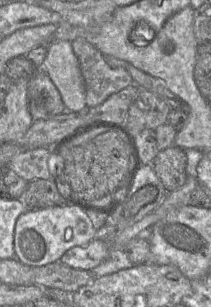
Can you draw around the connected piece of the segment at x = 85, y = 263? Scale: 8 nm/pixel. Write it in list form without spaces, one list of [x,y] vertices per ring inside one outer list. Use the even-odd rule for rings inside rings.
[[[94,239],[85,246],[78,246],[66,251],[60,262],[74,269],[92,270],[103,263],[111,253],[111,245]]]

